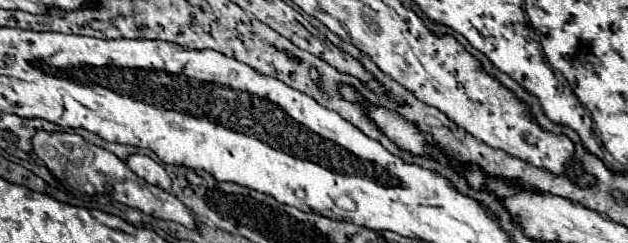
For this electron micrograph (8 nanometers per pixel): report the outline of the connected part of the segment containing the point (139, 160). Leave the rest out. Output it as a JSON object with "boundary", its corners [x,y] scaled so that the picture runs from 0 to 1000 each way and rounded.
{"boundary":[[[213,630],[213,638],[204,638],[201,646],[201,679],[220,720],[220,728],[226,728],[229,745],[236,745],[236,753],[242,753],[242,761],[248,761],[248,770],[255,770],[255,778],[261,778],[261,786],[271,786],[271,728],[268,728],[268,712],[261,704],[261,687],[258,679],[252,679],[248,663],[242,663],[239,646],[232,646],[232,638],[223,638],[223,630]]]}

